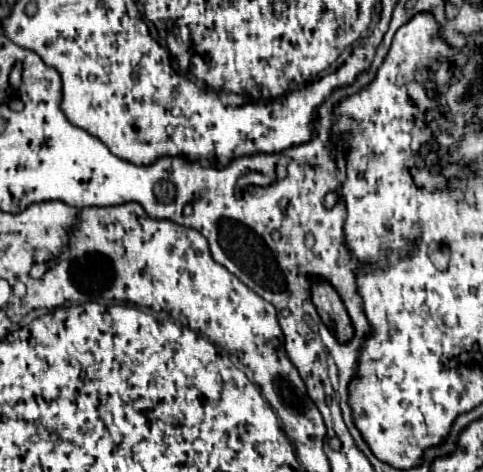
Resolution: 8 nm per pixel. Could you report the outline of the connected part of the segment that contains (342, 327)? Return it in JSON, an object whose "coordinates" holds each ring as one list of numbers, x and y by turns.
{"coordinates":[[316,282,312,284,312,300,316,304,322,322,330,330,334,330,338,342,340,344,350,342,354,338,354,326,336,290,326,282]]}

